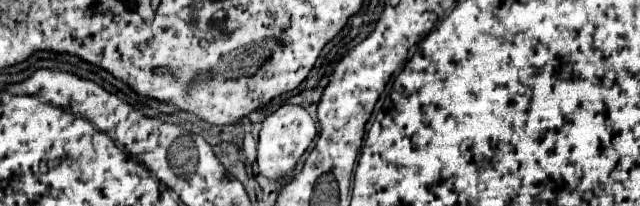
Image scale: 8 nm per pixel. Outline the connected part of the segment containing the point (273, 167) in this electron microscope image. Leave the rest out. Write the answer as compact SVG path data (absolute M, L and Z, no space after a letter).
M282 105L278 111L268 115L262 123L262 129L259 132L257 148L257 164L260 169L260 175L266 179L278 181L286 175L290 175L296 167L296 161L302 157L302 153L310 147L312 139L316 135L316 127L308 111L300 105Z

